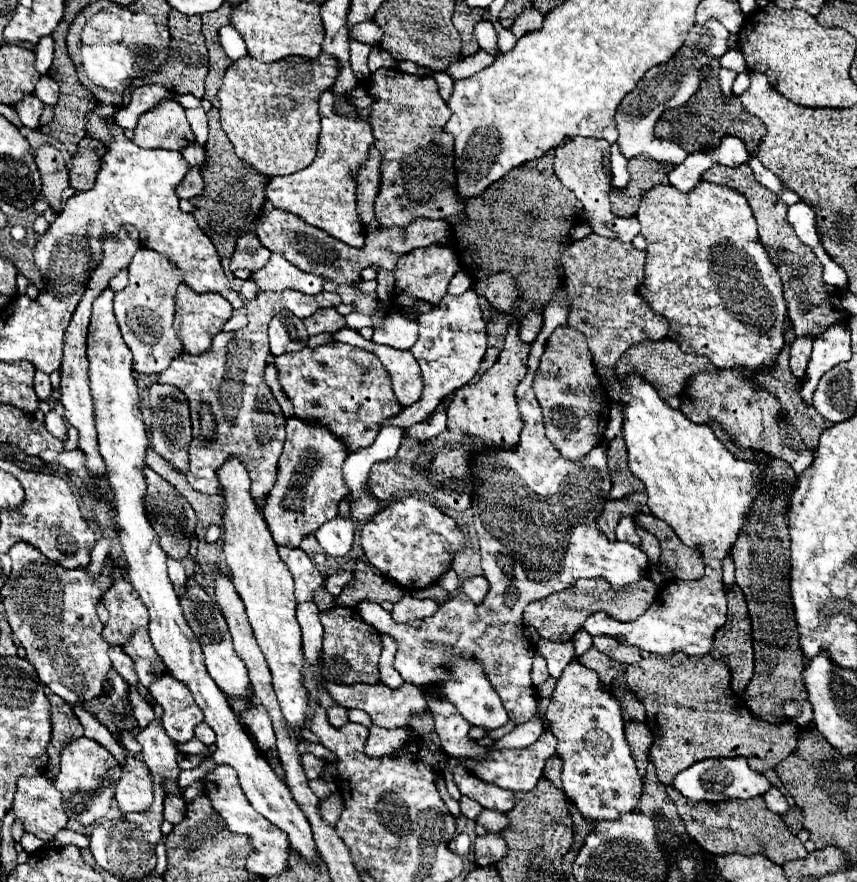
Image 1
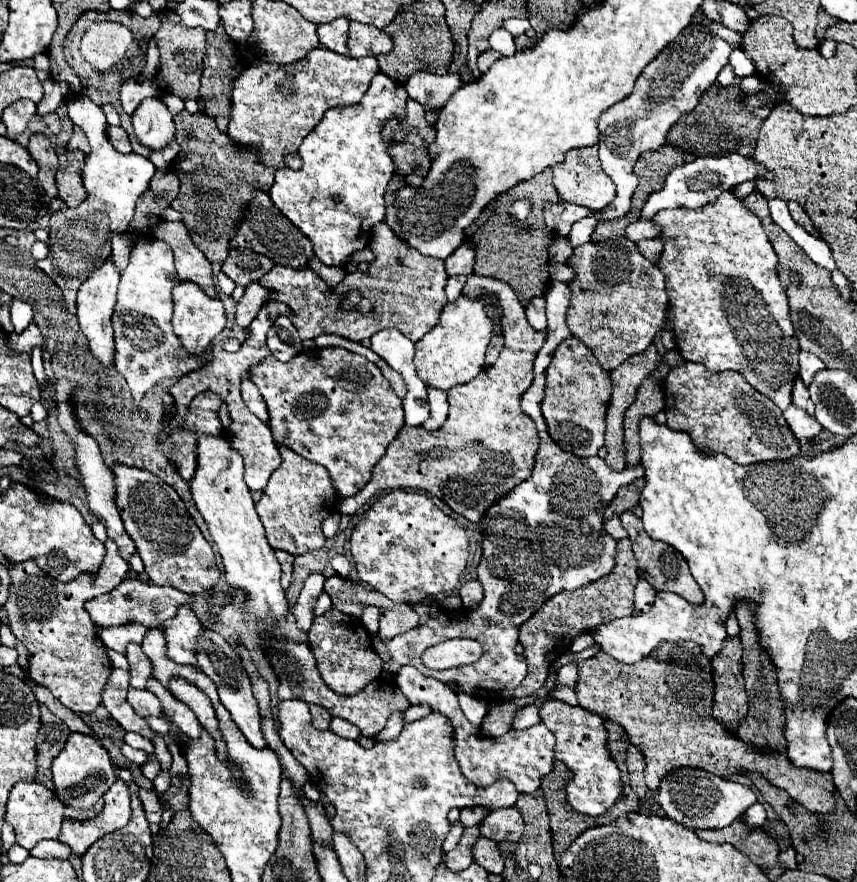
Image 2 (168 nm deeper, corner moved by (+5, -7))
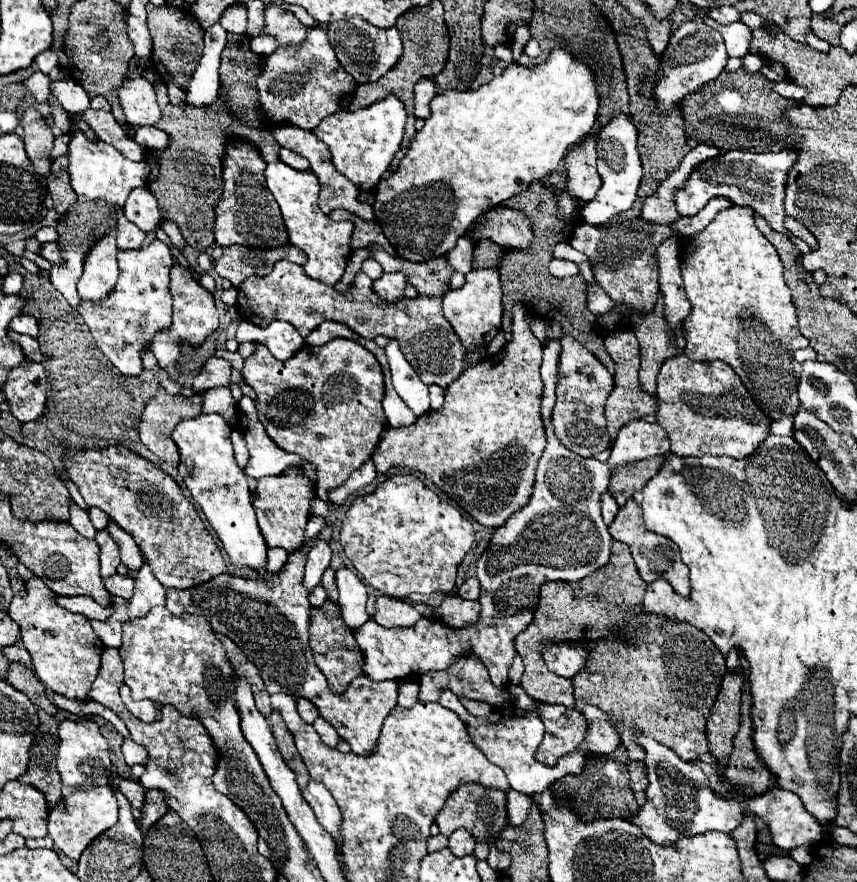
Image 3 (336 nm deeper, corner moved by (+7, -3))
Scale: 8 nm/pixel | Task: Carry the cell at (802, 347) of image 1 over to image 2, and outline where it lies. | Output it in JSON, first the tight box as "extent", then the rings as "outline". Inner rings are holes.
{"extent":[793,375,813,415],"outline":[[[797,375],[797,379],[793,381],[793,405],[797,405],[797,407],[801,407],[801,409],[805,409],[807,413],[811,413],[813,415],[813,403],[811,403],[811,397],[807,395],[807,387],[803,385],[803,381],[799,379],[799,375]]]}

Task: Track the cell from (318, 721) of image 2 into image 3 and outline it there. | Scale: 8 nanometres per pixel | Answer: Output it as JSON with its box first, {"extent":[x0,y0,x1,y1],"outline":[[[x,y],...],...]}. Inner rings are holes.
{"extent":[297,699,319,723],"outline":[[[297,699],[297,711],[299,711],[299,715],[301,715],[301,719],[303,719],[305,723],[313,723],[313,721],[319,717],[317,707],[315,707],[313,703],[305,701],[305,699]]]}

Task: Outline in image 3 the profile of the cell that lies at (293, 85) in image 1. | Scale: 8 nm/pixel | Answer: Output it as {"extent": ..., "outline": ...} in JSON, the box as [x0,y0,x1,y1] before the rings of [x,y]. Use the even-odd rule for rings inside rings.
{"extent":[257,25,357,129],"outline":[[[325,25],[307,29],[307,39],[301,47],[279,47],[275,53],[271,53],[265,59],[265,71],[257,79],[259,103],[261,103],[261,109],[265,111],[265,117],[271,123],[291,123],[301,129],[315,129],[325,117],[349,107],[355,87],[357,87],[357,83],[353,81],[353,77],[347,71],[343,71],[341,63],[335,57],[333,47],[329,45]]]}

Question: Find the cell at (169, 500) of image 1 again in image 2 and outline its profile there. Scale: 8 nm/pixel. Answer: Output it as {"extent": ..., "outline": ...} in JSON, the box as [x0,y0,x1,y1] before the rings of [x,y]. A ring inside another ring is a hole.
{"extent":[113,465,219,593],"outline":[[[115,465],[113,473],[115,473],[115,485],[117,485],[117,495],[115,495],[117,509],[121,513],[121,519],[125,523],[129,537],[135,541],[135,547],[145,563],[145,573],[149,575],[151,583],[171,585],[183,593],[201,593],[201,591],[215,587],[219,581],[219,569],[215,565],[215,555],[211,551],[211,545],[205,541],[199,527],[195,525],[193,517],[189,515],[181,497],[167,483],[163,483],[159,477],[151,475],[145,469]]]}

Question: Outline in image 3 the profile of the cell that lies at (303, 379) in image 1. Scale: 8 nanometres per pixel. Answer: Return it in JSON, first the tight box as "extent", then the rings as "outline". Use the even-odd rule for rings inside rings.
{"extent":[243,339,387,501],"outline":[[[331,339],[321,347],[305,345],[289,361],[277,361],[267,347],[257,343],[255,353],[245,361],[243,379],[253,387],[257,401],[257,417],[263,423],[269,437],[285,451],[297,453],[317,467],[317,497],[329,501],[327,491],[345,483],[345,479],[359,469],[367,459],[371,459],[381,431],[387,427],[387,419],[381,411],[381,389],[383,373],[375,355],[349,339]]]}

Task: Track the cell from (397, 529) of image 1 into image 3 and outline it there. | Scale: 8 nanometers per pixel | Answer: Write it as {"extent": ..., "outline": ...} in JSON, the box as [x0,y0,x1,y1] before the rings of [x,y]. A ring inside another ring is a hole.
{"extent":[341,473,475,599],"outline":[[[411,473],[385,479],[373,493],[357,497],[341,523],[341,545],[357,573],[375,589],[389,597],[403,599],[409,593],[451,593],[455,591],[457,567],[475,541],[471,521],[455,509],[447,499],[441,499],[419,477]]]}

